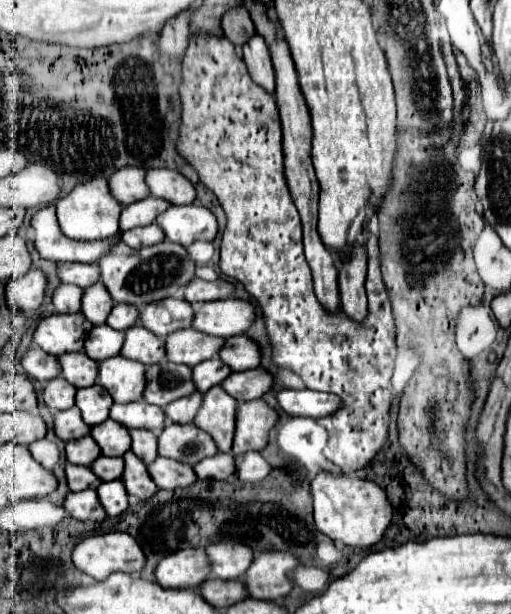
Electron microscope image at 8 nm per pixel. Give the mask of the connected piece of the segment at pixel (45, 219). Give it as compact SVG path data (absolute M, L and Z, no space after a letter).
M46 205L42 207L34 217L32 217L32 227L36 231L36 239L34 245L38 249L38 253L44 259L50 261L78 261L78 263L98 263L98 257L102 257L102 253L106 253L106 249L110 249L110 245L116 245L120 241L120 233L118 237L110 237L110 241L74 241L70 237L64 237L58 219L56 219L56 207L54 205Z

